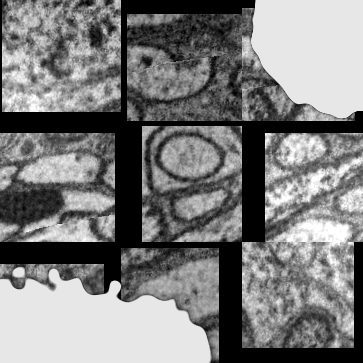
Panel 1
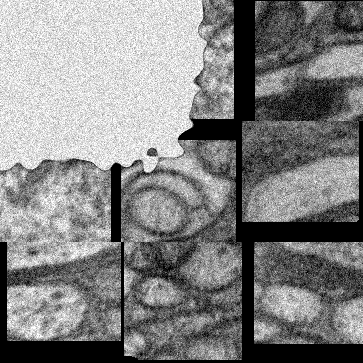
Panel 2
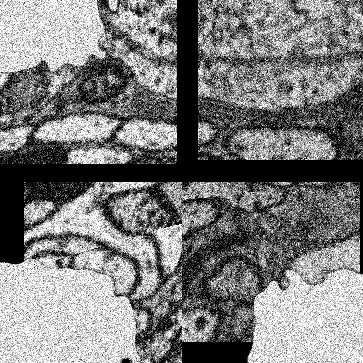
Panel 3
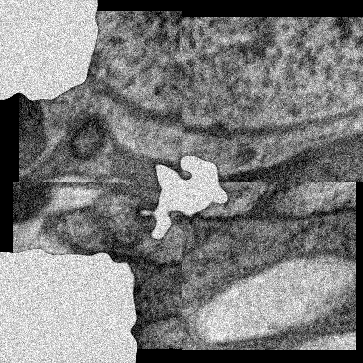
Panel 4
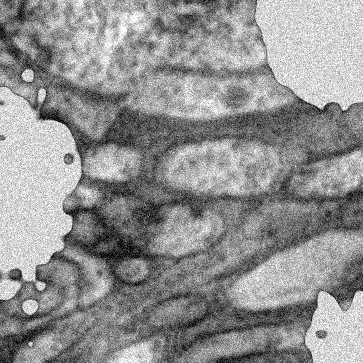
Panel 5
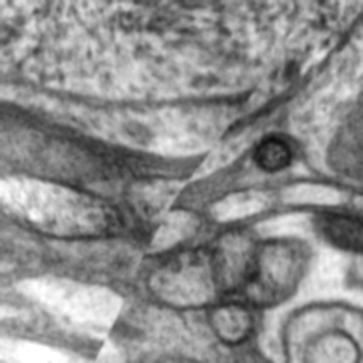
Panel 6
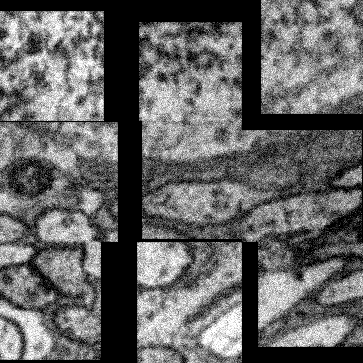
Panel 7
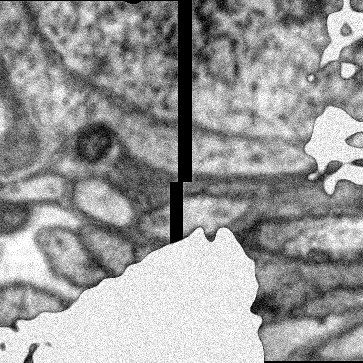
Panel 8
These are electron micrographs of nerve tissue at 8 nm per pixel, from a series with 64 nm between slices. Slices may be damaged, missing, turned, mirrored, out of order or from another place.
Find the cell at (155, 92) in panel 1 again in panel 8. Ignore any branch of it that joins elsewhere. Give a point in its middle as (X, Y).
(195, 215)

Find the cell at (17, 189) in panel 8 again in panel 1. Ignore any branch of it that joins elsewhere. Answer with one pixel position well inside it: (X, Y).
(60, 169)

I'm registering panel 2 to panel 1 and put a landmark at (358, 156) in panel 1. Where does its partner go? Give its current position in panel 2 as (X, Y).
(218, 307)

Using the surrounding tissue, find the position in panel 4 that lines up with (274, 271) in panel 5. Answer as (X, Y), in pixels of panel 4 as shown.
(234, 300)

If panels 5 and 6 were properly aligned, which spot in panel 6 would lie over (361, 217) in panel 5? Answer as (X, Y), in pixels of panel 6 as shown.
(22, 260)

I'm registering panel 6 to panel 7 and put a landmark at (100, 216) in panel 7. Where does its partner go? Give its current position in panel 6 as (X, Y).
(216, 228)

